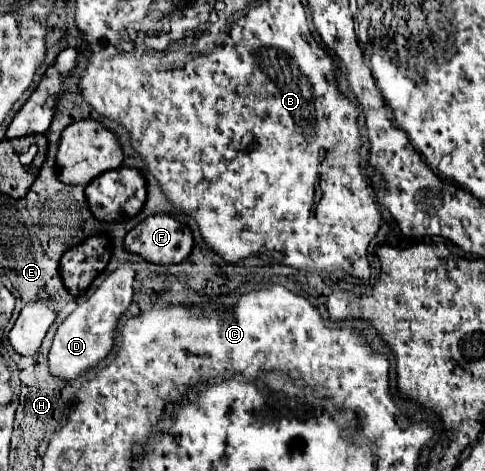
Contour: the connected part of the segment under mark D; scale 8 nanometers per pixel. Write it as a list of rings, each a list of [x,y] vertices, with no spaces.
[[[122,263],[116,271],[112,271],[102,285],[84,301],[80,303],[66,319],[64,323],[58,327],[50,353],[48,353],[48,365],[50,371],[60,377],[60,379],[74,379],[80,373],[84,373],[88,367],[98,365],[98,361],[102,361],[108,351],[112,349],[114,343],[114,333],[116,333],[116,325],[120,315],[128,309],[128,305],[132,303],[132,295],[134,295],[134,269],[132,263]]]

